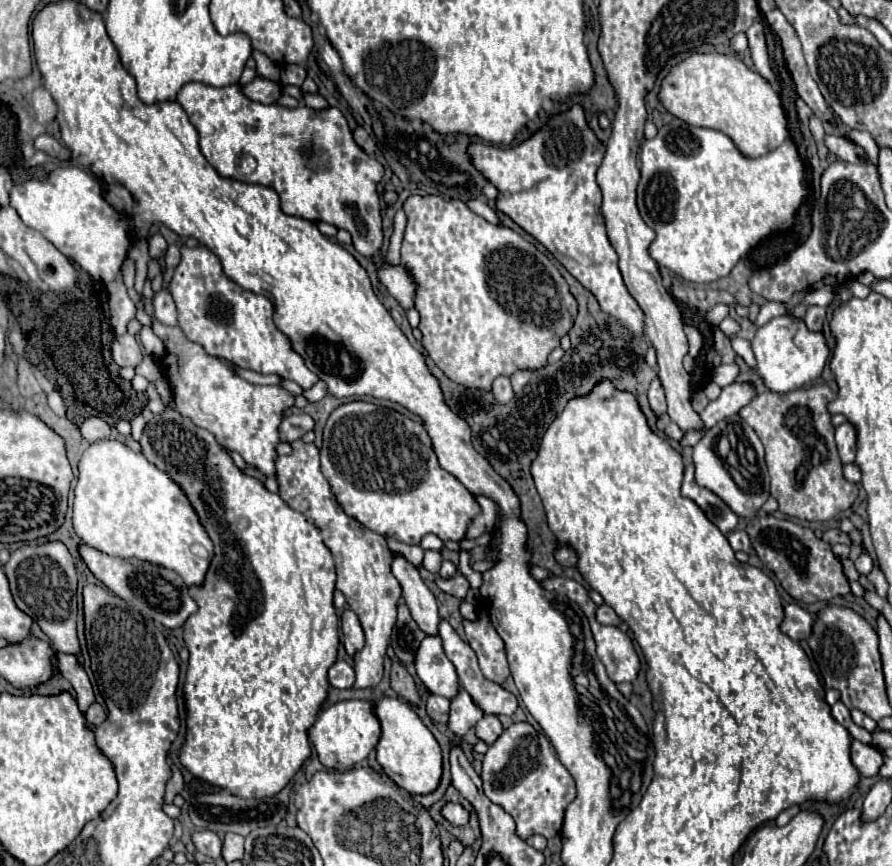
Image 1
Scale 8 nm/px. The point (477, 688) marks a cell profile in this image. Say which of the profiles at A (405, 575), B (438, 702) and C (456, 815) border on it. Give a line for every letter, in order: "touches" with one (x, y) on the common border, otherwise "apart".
A: touches (438, 626)
B: apart
C: apart

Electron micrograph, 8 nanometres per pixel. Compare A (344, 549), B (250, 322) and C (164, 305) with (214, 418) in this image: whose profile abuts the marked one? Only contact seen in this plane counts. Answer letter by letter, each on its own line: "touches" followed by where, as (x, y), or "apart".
A: touches (274, 474)
B: touches (200, 345)
C: touches (164, 323)

